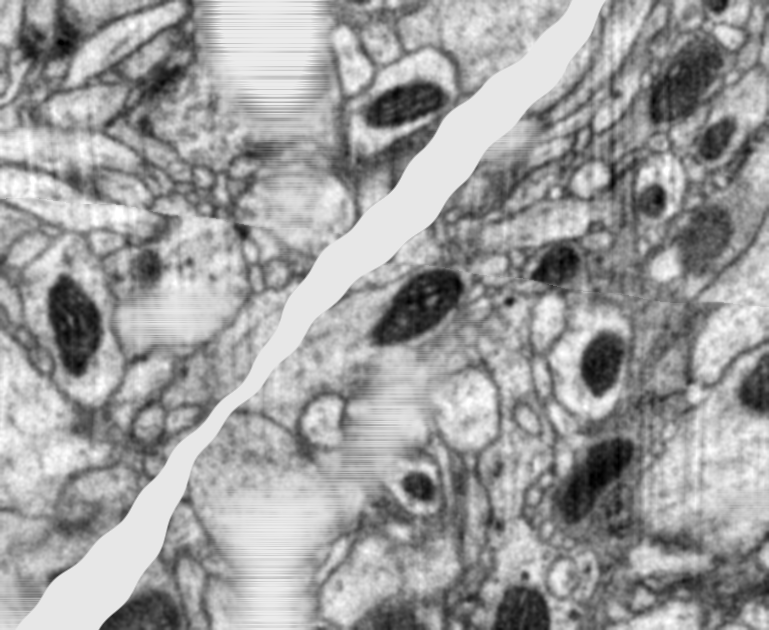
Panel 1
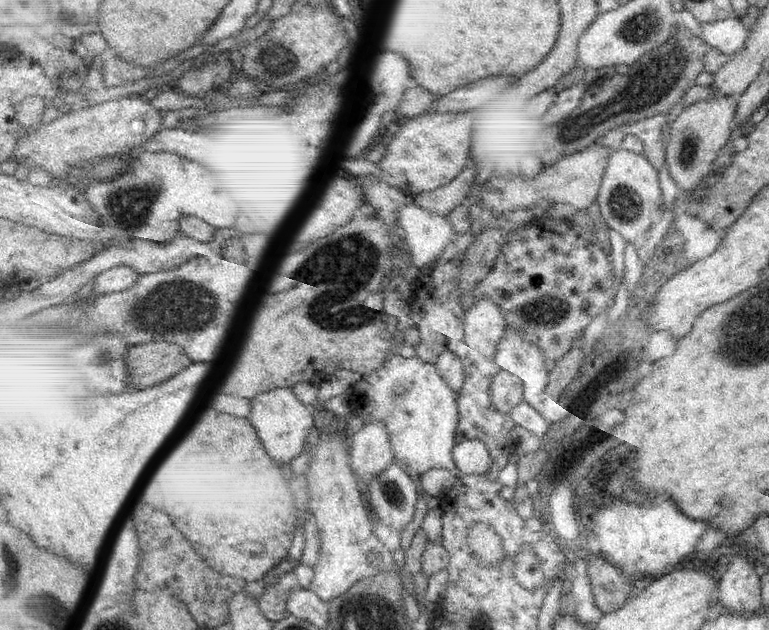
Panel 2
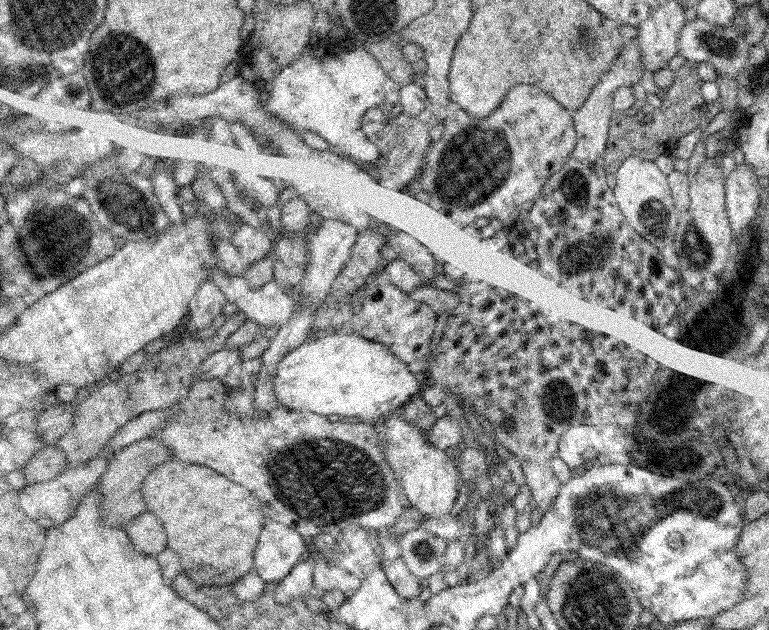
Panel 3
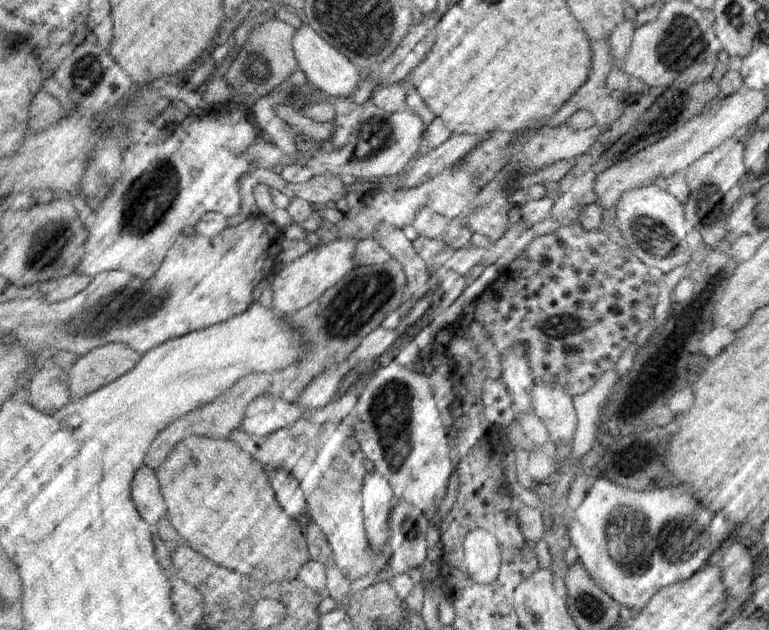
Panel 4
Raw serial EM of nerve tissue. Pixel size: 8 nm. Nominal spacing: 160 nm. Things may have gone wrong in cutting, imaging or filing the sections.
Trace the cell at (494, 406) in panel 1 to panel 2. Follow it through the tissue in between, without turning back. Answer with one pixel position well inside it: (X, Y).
(410, 399)

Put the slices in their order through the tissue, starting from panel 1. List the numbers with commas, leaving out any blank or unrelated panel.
1, 2, 4, 3

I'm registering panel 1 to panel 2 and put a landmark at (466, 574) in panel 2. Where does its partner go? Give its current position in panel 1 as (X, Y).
(505, 590)

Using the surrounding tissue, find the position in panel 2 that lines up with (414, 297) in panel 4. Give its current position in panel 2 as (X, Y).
(380, 283)

